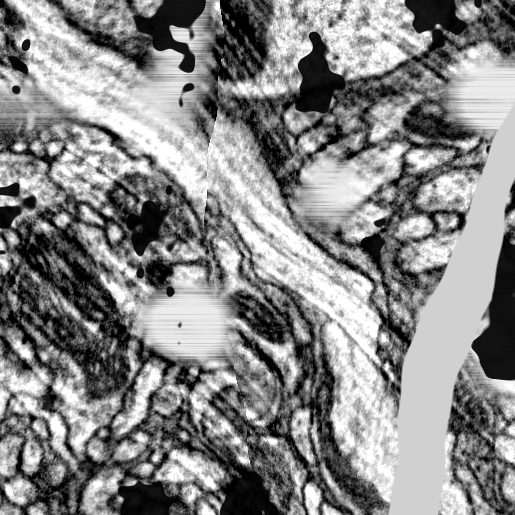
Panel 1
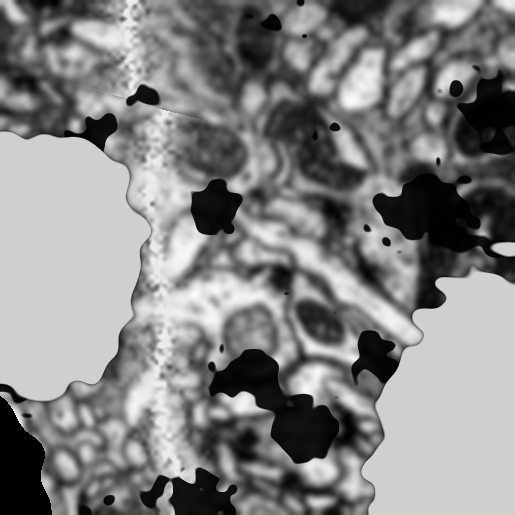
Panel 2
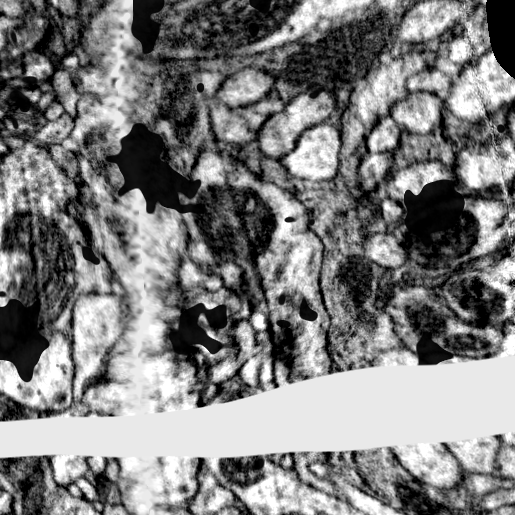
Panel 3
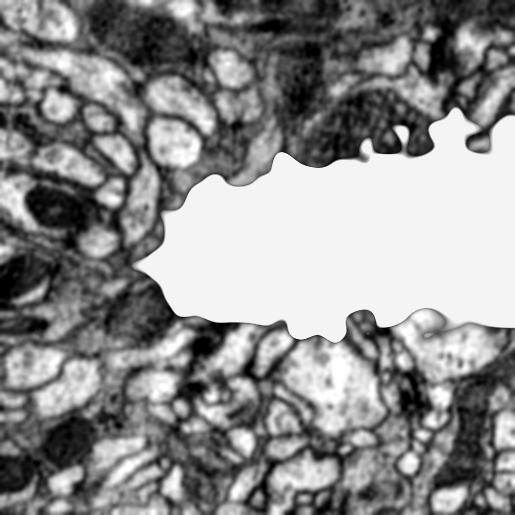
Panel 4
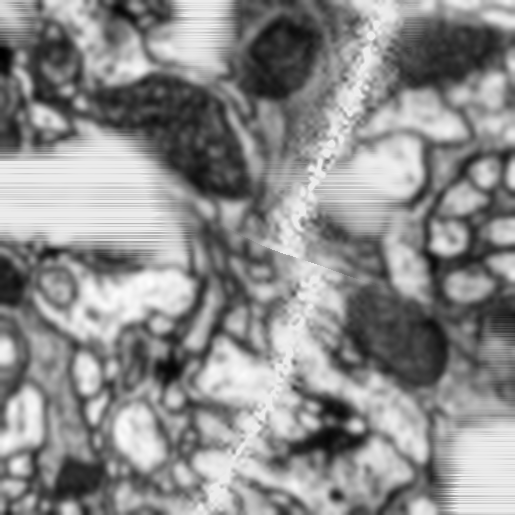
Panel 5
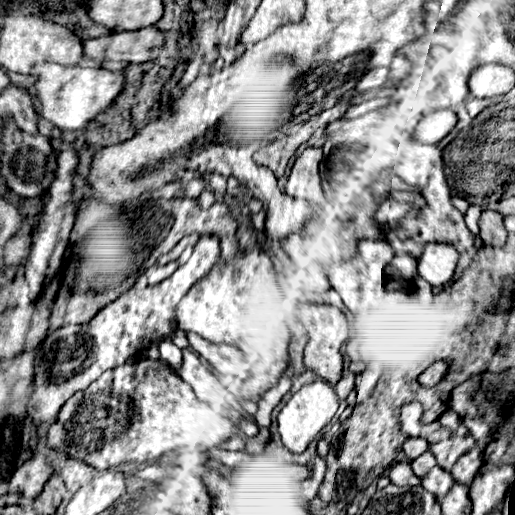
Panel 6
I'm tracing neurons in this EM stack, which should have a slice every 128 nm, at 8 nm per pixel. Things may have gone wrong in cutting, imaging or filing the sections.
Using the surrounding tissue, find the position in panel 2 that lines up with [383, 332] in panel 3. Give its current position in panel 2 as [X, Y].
[481, 261]

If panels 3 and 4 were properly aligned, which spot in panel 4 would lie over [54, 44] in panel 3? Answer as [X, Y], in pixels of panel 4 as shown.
[450, 17]

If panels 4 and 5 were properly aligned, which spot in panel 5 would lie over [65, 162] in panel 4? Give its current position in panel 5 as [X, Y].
[495, 228]

